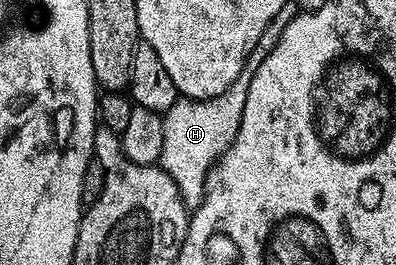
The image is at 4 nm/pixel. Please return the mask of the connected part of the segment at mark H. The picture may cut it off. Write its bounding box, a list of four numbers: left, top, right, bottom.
[158,67,254,210]

